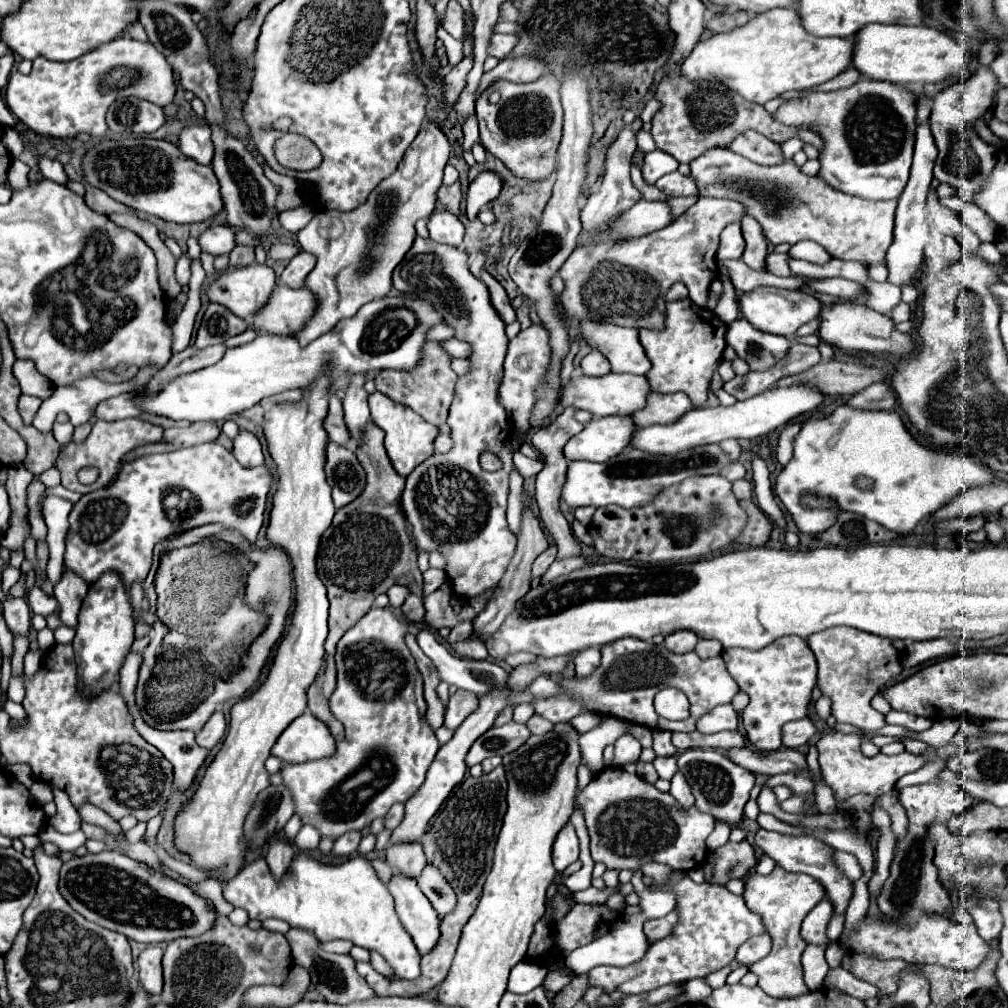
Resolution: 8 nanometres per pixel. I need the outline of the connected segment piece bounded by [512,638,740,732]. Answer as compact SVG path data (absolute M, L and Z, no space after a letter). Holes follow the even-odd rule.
M614 640L614 644L606 644L602 650L602 664L600 668L582 680L570 678L562 680L560 686L564 688L564 694L538 700L534 698L528 690L526 692L516 692L512 696L514 706L522 702L532 702L536 714L544 716L552 724L572 720L584 710L596 712L596 714L606 714L606 716L616 716L620 720L644 724L652 730L670 730L670 732L692 732L696 730L696 720L710 712L712 708L720 704L730 704L732 698L738 694L738 684L732 680L732 676L726 672L722 656L714 656L710 660L702 660L696 652L684 652L684 654L674 654L670 652L664 644L654 644L652 640ZM674 686L682 690L690 698L690 718L672 722L668 718L662 718L654 710L654 696L662 690Z

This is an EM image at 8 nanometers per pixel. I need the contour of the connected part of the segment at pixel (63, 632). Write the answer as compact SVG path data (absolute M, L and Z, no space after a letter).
M60 624L56 630L54 630L54 636L56 636L56 642L58 644L68 644L74 640L74 628L66 628L64 624Z

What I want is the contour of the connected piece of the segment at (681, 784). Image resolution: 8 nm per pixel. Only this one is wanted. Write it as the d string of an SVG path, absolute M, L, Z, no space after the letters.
M676 772L672 778L672 786L670 786L670 794L680 802L682 808L688 808L694 804L694 796L690 786L686 784L686 778L682 776L682 772Z

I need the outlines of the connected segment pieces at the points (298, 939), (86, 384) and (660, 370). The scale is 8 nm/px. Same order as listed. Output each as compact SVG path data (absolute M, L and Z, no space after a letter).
M292 928L286 934L286 938L290 940L294 964L304 966L310 972L312 982L318 986L318 992L324 996L326 1002L332 1002L332 1004L350 1004L354 1000L366 1000L366 998L374 996L374 990L366 984L366 980L362 980L358 976L358 972L354 968L354 960L350 956L336 956L336 954L324 952L320 948L320 942L308 930Z
M152 368L140 370L132 380L120 382L120 384L104 382L104 380L100 380L100 378L82 378L82 380L78 380L78 382L74 382L72 386L54 388L52 396L42 402L42 406L40 406L40 410L38 410L38 414L36 414L36 418L34 418L32 424L34 424L36 430L40 430L42 434L48 434L48 432L52 432L52 426L54 426L56 416L58 416L60 412L66 412L66 414L68 414L70 423L74 427L78 426L78 424L84 424L84 422L90 420L90 416L92 416L92 412L94 412L94 408L96 408L98 402L102 402L102 400L106 400L106 398L112 398L112 396L118 396L118 394L122 394L122 392L128 392L128 390L132 390L132 388L136 388L136 386L144 386L146 380L148 380L148 376L150 376L150 374L156 374L156 372L158 372L158 368L156 368L156 370L152 370Z
M686 298L686 300L678 300L678 302L668 302L666 328L662 332L658 332L658 330L640 330L640 342L646 348L646 354L652 362L652 370L648 372L648 380L652 384L652 390L662 392L662 394L686 392L696 408L702 406L706 402L706 396L708 396L710 378L712 378L714 370L718 368L718 364L722 362L722 352L726 348L724 334L726 334L726 326L718 320L718 316L714 316L712 312L704 312L692 300Z

